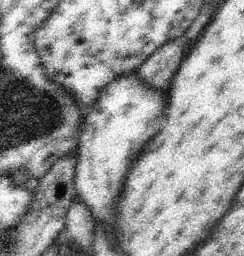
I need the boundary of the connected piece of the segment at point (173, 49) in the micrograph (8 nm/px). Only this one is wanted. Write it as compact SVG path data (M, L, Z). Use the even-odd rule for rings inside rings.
M187 35L167 43L157 55L153 55L141 68L139 73L141 81L153 85L155 89L165 87L165 91L169 91L175 75L179 73L179 69L192 50L193 44L194 42L189 41Z

